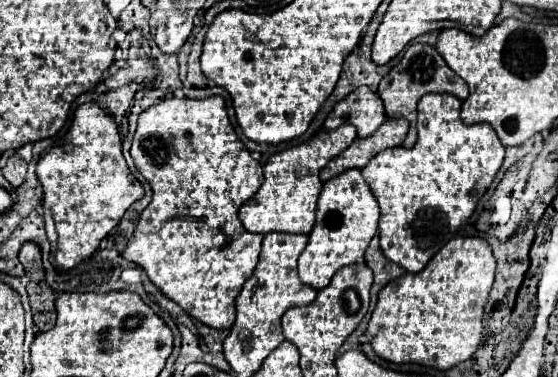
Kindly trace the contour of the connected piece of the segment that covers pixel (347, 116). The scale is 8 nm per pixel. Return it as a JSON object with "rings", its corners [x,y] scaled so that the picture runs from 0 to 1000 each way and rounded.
{"rings":[[[643,228],[622,260],[600,276],[593,302],[582,313],[582,340],[600,345],[615,329],[633,329],[643,366],[665,361],[690,324],[690,292],[683,260],[661,233]]]}

